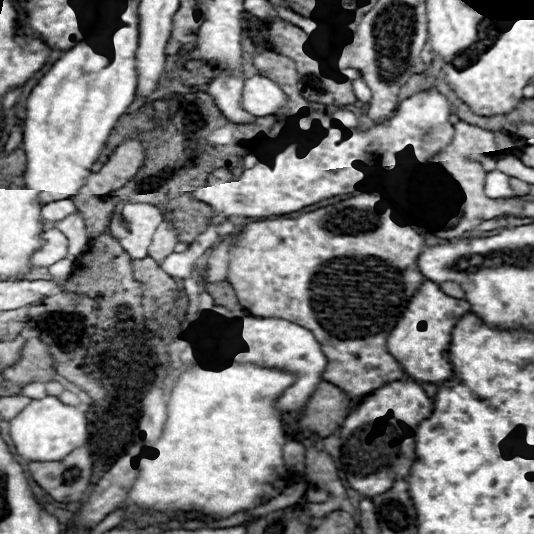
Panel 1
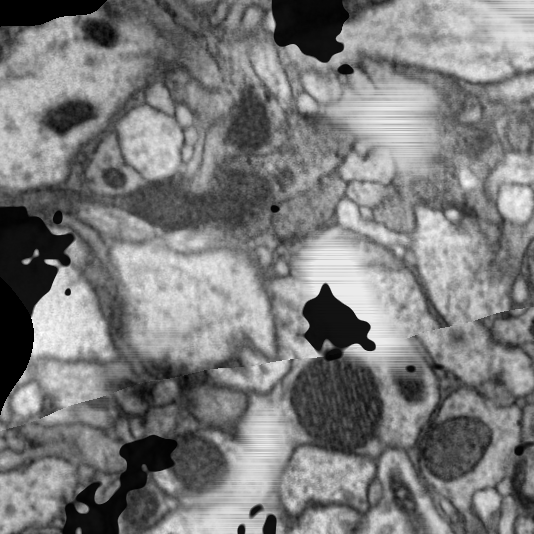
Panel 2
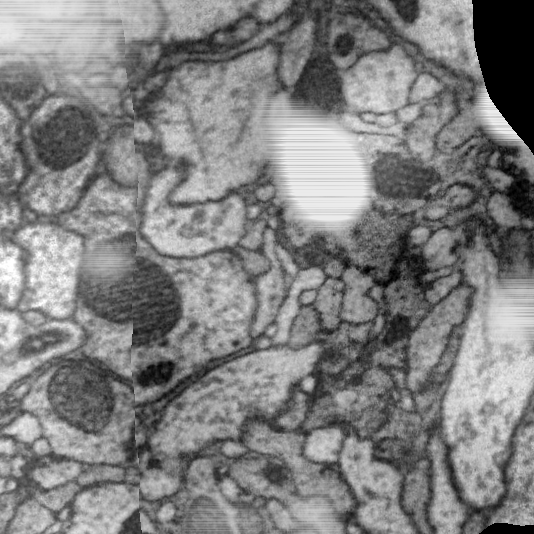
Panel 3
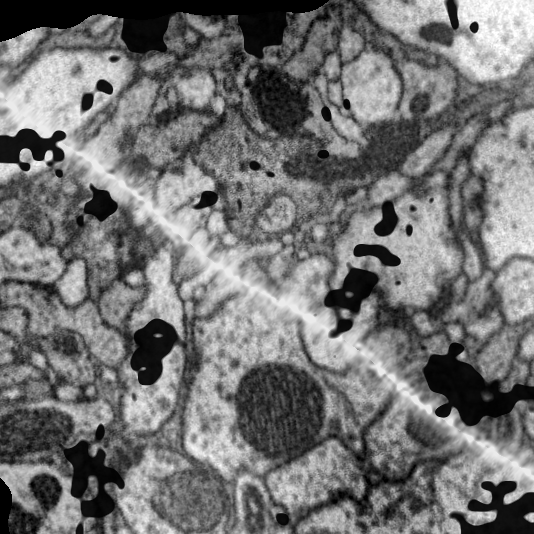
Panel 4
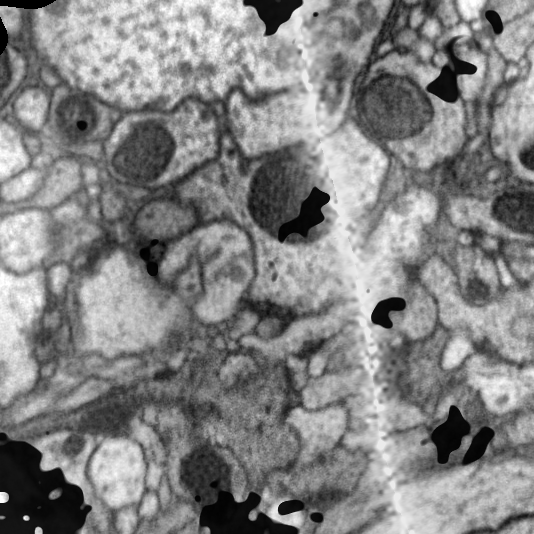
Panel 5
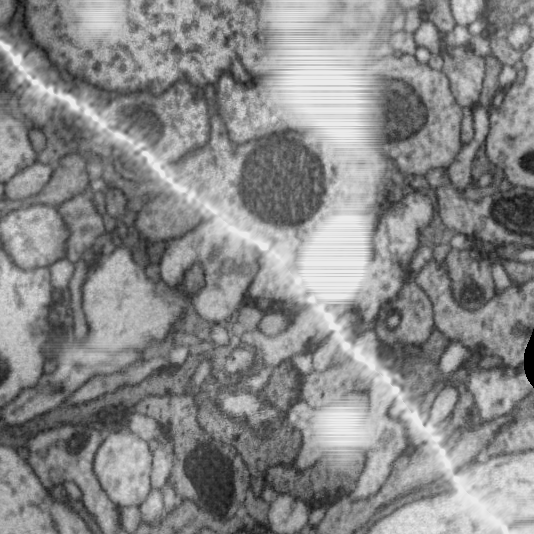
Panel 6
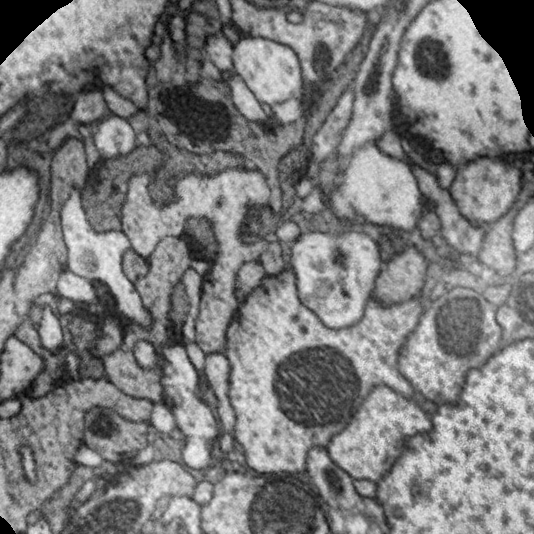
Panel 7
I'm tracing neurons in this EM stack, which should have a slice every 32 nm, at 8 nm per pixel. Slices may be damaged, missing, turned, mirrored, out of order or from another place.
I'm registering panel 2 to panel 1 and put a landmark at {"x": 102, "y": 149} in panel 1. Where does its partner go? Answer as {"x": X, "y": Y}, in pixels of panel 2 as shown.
{"x": 417, "y": 70}

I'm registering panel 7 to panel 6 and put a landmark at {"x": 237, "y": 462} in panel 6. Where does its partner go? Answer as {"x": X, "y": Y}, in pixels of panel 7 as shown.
{"x": 188, "y": 146}

